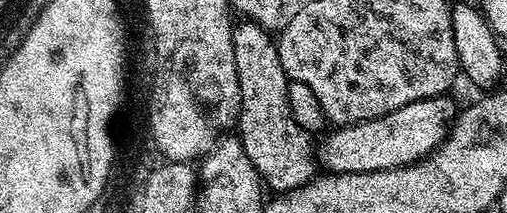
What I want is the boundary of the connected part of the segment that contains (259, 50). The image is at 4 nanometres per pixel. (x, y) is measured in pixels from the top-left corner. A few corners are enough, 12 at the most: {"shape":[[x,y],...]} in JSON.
{"shape":[[232,32],[237,137],[274,192],[315,177],[316,146],[292,120],[278,43]]}

